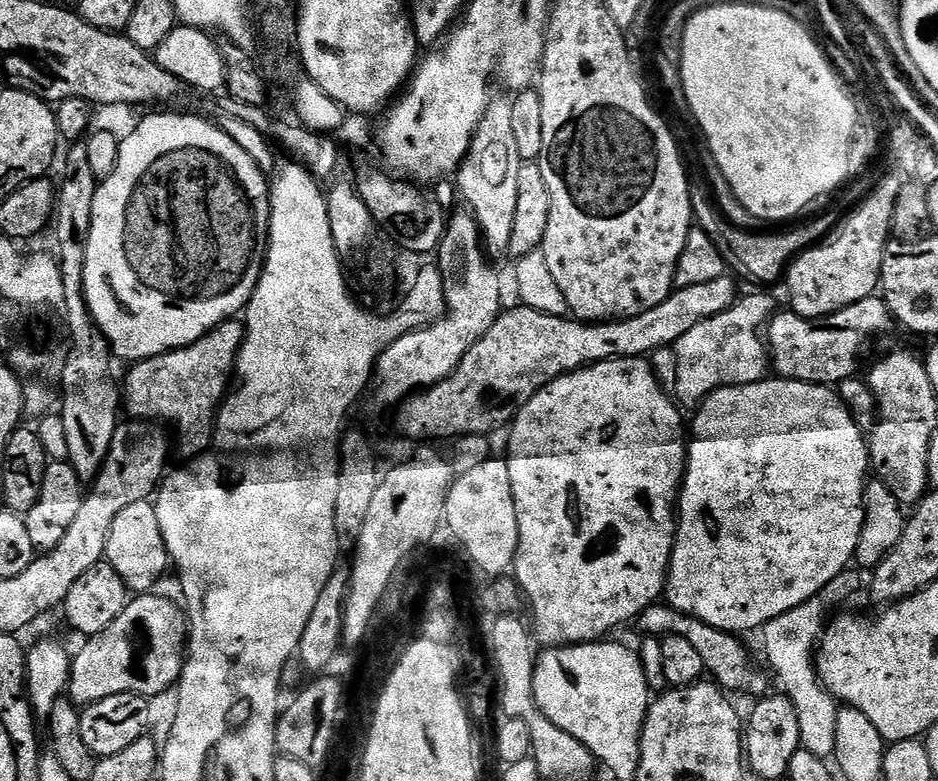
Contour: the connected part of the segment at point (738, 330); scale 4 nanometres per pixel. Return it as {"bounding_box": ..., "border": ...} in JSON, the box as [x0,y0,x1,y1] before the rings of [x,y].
{"bounding_box":[674,292,777,410],"border":[[[760,292],[739,297],[730,310],[698,322],[694,330],[682,334],[674,345],[676,352],[677,405],[695,410],[715,388],[735,384],[756,384],[770,372],[768,346],[762,333],[766,323],[775,315],[777,306],[773,298]]]}

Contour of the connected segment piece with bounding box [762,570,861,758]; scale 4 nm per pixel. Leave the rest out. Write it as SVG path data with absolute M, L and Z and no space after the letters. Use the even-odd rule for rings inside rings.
M846 570L842 574L838 574L838 578L834 578L831 580L825 588L820 591L819 596L815 596L814 598L810 598L806 602L802 602L802 606L794 606L794 610L786 610L786 614L778 614L778 618L774 618L770 621L769 624L764 625L762 629L762 635L764 635L764 652L768 655L768 664L767 667L770 669L771 675L773 677L776 676L780 679L780 684L782 687L783 695L788 696L794 702L794 710L798 710L798 730L800 731L800 742L803 748L806 750L810 750L814 754L818 754L819 756L828 758L832 756L832 751L834 750L834 733L838 727L838 714L840 713L840 708L838 707L838 701L835 696L831 696L826 689L824 689L824 683L821 682L820 676L816 673L816 661L814 659L814 645L819 641L825 627L826 627L826 619L824 620L824 615L827 614L828 608L832 608L835 604L840 604L843 600L848 600L852 595L855 594L856 591L860 588L860 576L861 573L859 571L852 572L853 570Z

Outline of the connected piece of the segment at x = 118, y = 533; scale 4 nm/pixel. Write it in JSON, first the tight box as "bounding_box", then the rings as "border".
{"bounding_box":[104,499,170,594],"border":[[[151,499],[134,502],[134,506],[126,506],[126,510],[122,510],[122,514],[118,514],[118,518],[114,518],[114,526],[110,526],[110,538],[106,538],[104,560],[110,566],[114,566],[114,570],[118,570],[118,578],[122,578],[122,582],[132,594],[151,593],[155,589],[152,587],[163,578],[164,571],[169,571],[170,561],[166,542],[162,538],[162,526],[158,526],[156,506]]]}

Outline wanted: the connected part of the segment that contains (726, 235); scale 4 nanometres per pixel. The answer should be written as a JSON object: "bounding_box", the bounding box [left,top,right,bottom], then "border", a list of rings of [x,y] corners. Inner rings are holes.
{"bounding_box":[692,183,842,284],"border":[[[693,183],[692,189],[692,214],[695,223],[718,246],[725,265],[737,277],[745,276],[748,280],[757,280],[760,284],[772,284],[776,279],[785,275],[786,269],[801,252],[813,247],[817,242],[823,241],[824,237],[840,223],[842,212],[832,208],[825,216],[809,222],[805,228],[796,228],[793,232],[760,232],[761,230],[745,230],[737,228],[727,220],[714,203],[709,189],[700,184]]]}

